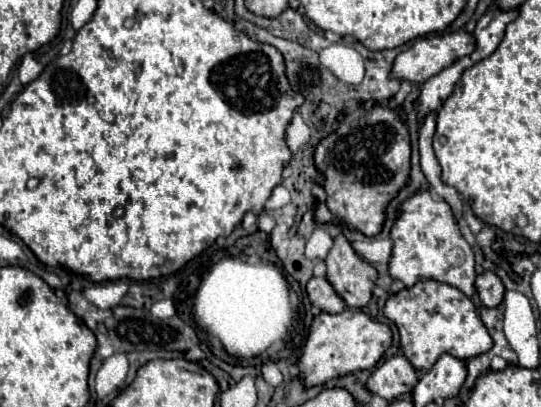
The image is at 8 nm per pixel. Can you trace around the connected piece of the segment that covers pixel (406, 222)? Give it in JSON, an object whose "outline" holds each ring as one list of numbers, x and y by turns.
{"outline":[[423,192,409,198,401,206,401,216,391,228,391,240,393,256,389,264,389,274,393,280,401,280,407,288,411,288,419,280,435,278,459,288,465,296,473,296,477,292,473,248,463,238,451,206,443,198,437,198,433,192]]}

